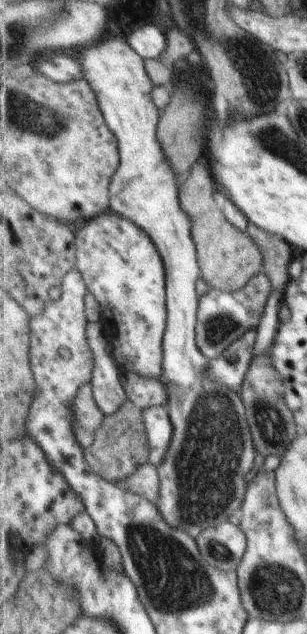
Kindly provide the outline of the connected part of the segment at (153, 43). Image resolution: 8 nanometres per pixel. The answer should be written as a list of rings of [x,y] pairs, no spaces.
[[[149,24],[149,26],[142,26],[135,29],[127,37],[127,42],[145,61],[147,59],[159,59],[159,56],[163,54],[163,50],[168,45],[165,34],[155,24]]]

